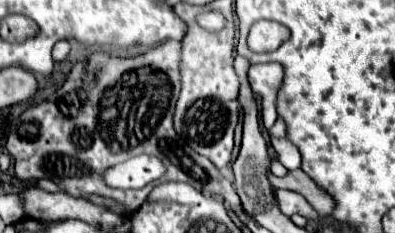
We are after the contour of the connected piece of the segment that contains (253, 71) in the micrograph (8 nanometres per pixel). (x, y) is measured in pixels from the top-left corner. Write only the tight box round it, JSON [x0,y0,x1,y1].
[248,63,284,129]

